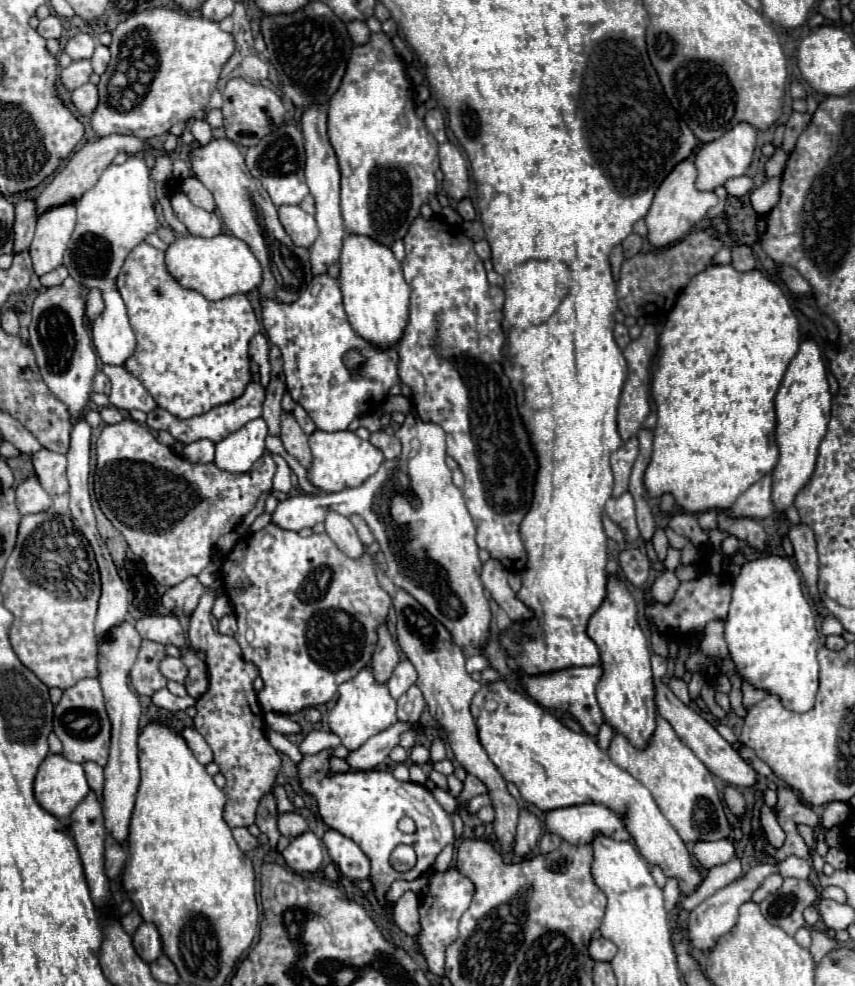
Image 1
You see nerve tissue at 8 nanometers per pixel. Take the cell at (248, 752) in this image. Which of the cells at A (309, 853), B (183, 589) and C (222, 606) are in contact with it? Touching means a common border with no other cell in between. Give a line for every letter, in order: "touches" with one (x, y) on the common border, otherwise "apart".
A: apart
B: touches (198, 602)
C: touches (213, 604)

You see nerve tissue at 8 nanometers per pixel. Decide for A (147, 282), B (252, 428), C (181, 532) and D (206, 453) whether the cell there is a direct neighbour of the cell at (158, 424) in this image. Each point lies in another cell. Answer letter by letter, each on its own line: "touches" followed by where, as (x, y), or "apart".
A: touches (206, 410)
B: touches (237, 429)
C: touches (151, 429)
D: touches (199, 439)

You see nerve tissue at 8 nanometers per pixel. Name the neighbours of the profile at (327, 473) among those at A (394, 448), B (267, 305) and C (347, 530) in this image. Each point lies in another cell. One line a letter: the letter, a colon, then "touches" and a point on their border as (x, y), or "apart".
A: touches (377, 448)
B: touches (331, 431)
C: apart

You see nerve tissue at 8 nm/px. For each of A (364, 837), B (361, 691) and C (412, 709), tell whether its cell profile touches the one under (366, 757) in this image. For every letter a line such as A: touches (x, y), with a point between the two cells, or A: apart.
A: touches (363, 770)
B: touches (374, 734)
C: touches (408, 721)

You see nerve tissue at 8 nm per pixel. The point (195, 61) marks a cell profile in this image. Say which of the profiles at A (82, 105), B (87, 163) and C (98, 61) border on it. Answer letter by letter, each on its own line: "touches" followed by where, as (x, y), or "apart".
A: touches (98, 101)
B: touches (121, 134)
C: touches (108, 62)

